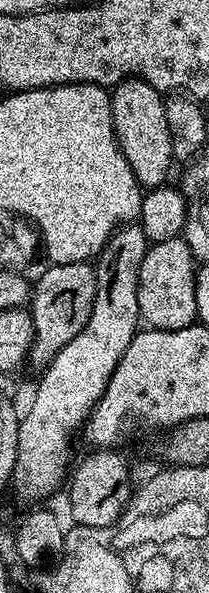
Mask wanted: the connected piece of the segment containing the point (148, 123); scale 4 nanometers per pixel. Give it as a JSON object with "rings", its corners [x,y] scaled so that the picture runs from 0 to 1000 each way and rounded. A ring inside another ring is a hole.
{"rings":[[[617,132],[550,143],[526,155],[536,165],[536,204],[555,238],[641,287],[641,300],[675,319],[722,320],[809,309],[804,288],[833,278],[813,212],[794,212],[789,164],[737,145],[679,132]]]}

